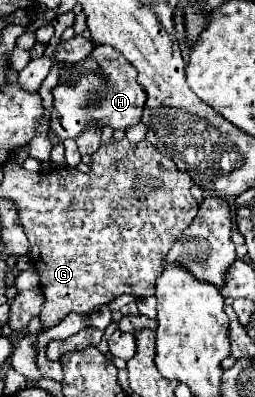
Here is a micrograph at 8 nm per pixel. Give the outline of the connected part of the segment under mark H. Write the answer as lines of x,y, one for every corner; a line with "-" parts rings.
98,45
90,53
94,59
98,59
102,67
102,75
106,77
106,83
98,79
98,75
90,75
90,79
82,79
82,83
76,85
58,85
54,95
54,109
50,115
50,129
56,137
64,139
76,139
78,131
86,127
86,123
102,123
102,127
110,125
112,129
126,129
136,123
140,123
142,109
146,103
146,93
136,81
136,69
110,45

